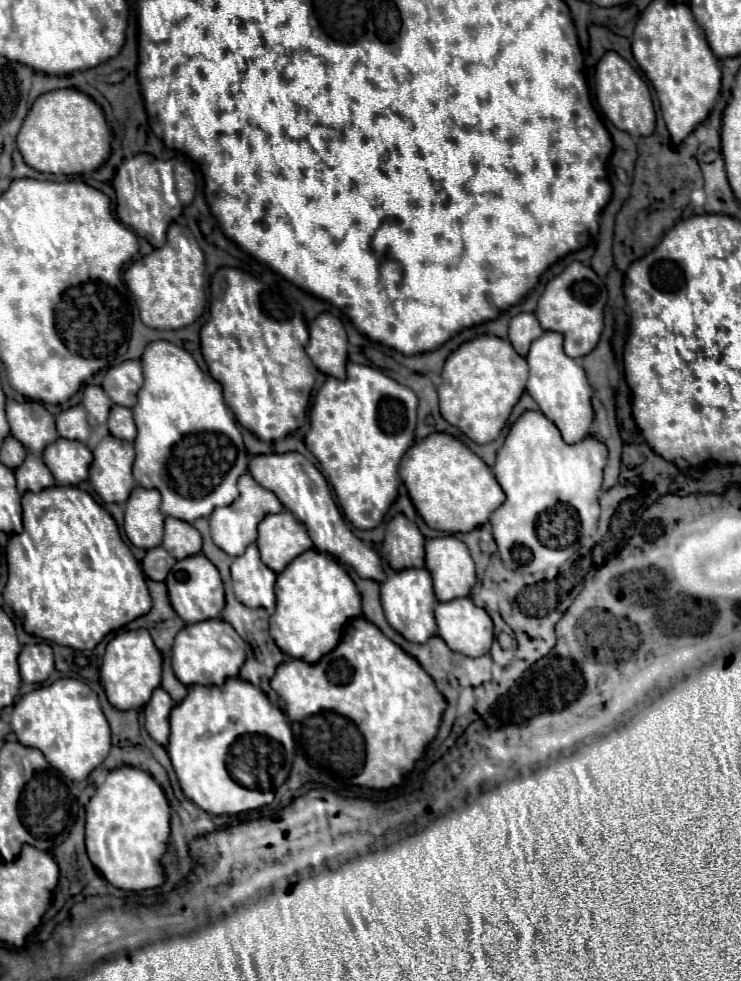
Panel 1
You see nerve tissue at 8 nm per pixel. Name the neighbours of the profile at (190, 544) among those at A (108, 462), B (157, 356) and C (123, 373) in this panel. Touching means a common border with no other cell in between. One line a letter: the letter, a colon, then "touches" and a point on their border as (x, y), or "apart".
A: apart
B: touches (179, 519)
C: apart

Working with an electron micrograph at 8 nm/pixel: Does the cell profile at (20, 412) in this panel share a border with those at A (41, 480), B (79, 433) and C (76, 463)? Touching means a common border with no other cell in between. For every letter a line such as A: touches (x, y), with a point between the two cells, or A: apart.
A: touches (35, 453)
B: touches (56, 428)
C: touches (47, 445)

